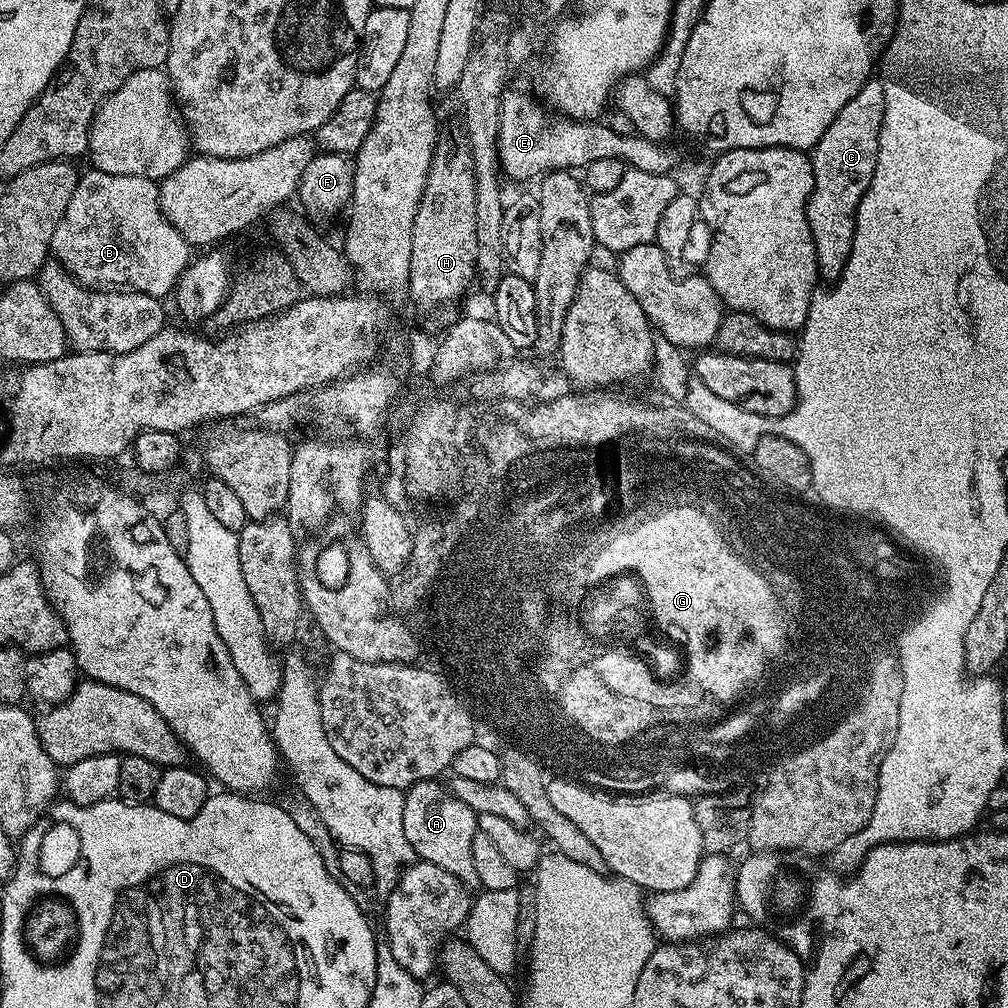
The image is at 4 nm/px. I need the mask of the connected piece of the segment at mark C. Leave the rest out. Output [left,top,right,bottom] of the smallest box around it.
[808,78,883,282]

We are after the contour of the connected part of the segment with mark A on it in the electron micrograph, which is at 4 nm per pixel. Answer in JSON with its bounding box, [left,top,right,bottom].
[402,779,478,886]

